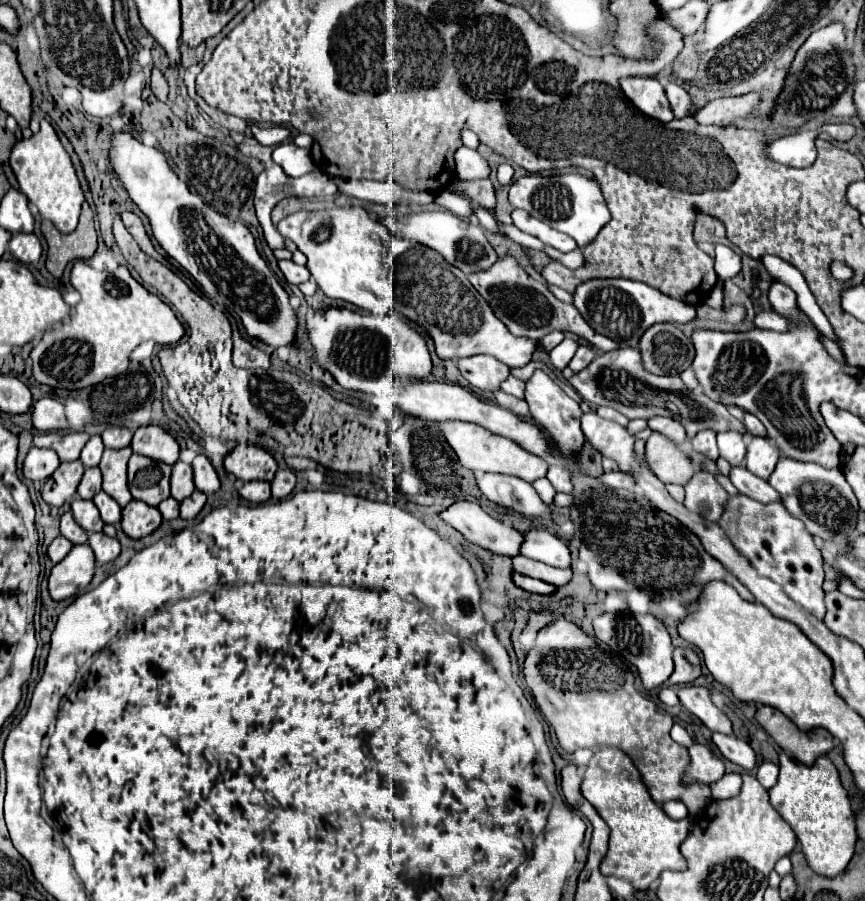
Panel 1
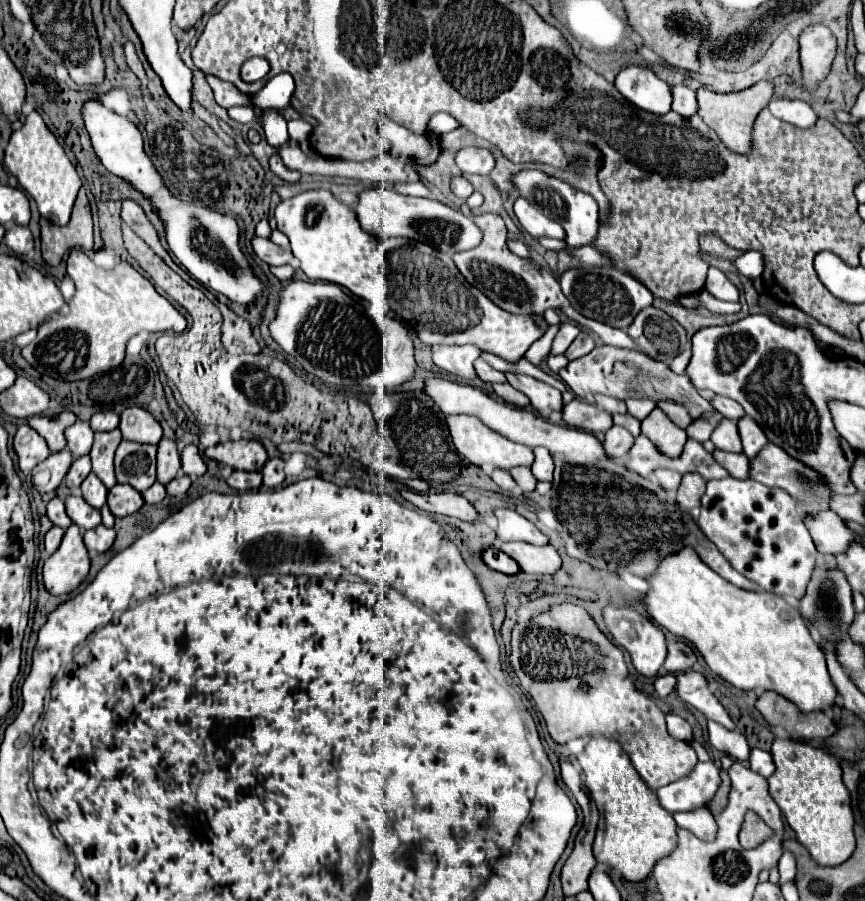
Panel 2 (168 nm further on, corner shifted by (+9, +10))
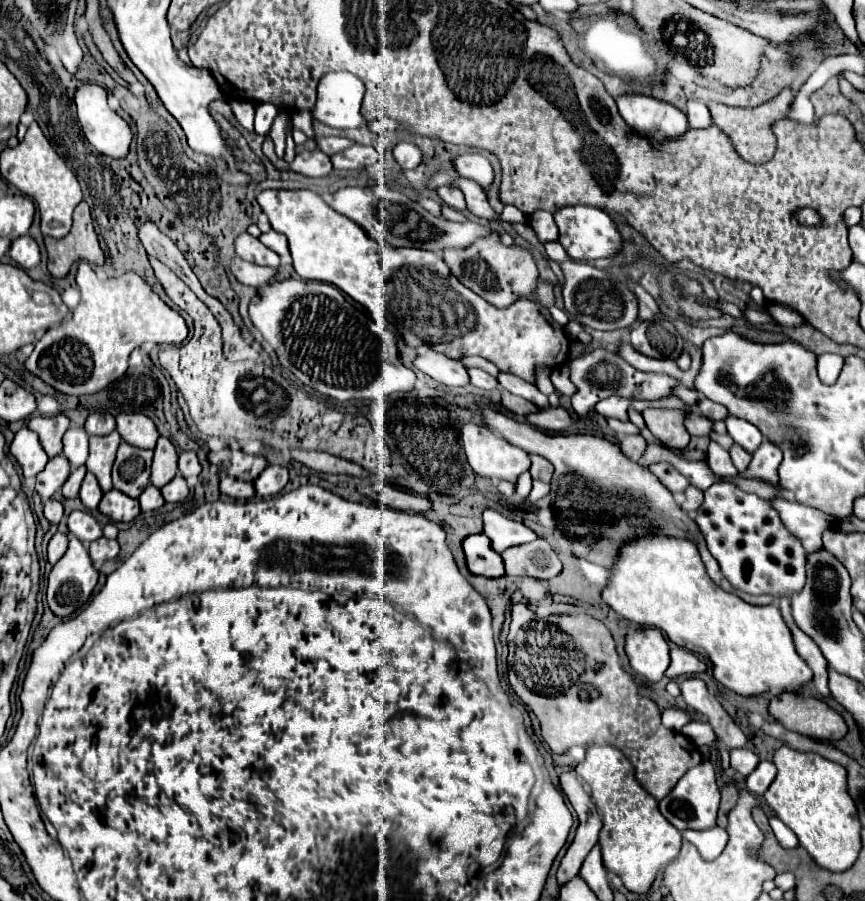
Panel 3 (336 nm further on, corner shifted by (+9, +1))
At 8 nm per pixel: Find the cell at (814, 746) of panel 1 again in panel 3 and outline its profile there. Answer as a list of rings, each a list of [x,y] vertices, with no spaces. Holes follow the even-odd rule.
[[[779,693],[769,703],[769,713],[785,729],[801,733],[811,739],[841,739],[847,733],[843,717],[827,703],[817,699],[803,699],[797,693]]]

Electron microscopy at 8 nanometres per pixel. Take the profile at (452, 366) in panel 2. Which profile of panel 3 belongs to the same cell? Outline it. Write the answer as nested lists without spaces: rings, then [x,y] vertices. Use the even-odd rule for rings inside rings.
[[[425,351],[415,359],[415,367],[425,375],[433,377],[435,381],[451,387],[461,387],[469,383],[467,369],[461,361],[449,359],[437,351]]]

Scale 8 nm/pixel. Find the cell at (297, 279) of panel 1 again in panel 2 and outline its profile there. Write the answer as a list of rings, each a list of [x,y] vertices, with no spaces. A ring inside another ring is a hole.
[[[255,236],[255,238],[251,240],[251,246],[253,246],[255,256],[261,258],[263,262],[267,262],[267,264],[281,266],[281,264],[289,264],[289,262],[293,262],[293,254],[291,254],[291,250],[273,244],[269,238],[259,238],[259,236]]]

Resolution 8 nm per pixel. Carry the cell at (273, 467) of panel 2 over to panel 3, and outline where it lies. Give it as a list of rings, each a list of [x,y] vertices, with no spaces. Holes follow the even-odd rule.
[[[269,465],[255,481],[255,491],[257,497],[267,499],[267,497],[275,497],[277,493],[281,493],[281,489],[287,485],[289,481],[289,471],[285,467],[279,465]]]

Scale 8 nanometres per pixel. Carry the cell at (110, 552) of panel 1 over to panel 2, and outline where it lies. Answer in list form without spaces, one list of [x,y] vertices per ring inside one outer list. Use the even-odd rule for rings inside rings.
[[[103,524],[85,532],[87,550],[105,552],[105,550],[109,550],[113,546],[113,542],[115,542],[115,530],[113,528],[105,528]]]

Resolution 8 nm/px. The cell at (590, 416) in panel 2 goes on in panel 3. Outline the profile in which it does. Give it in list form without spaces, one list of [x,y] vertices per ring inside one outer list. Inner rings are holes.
[[[547,407],[537,413],[531,413],[525,417],[531,425],[545,429],[545,431],[567,431],[575,421],[571,413],[563,407]]]

